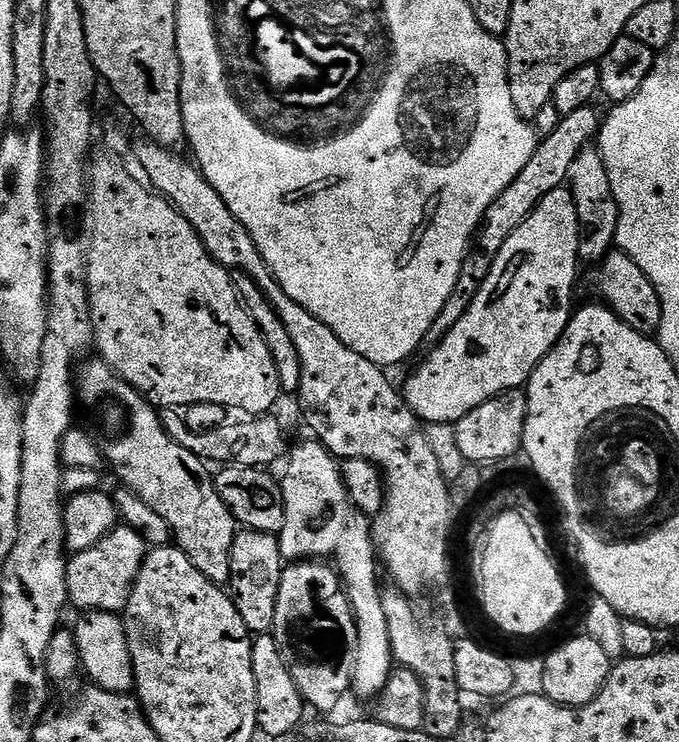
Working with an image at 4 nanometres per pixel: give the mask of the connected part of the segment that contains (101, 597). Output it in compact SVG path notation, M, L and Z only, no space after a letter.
M117 526L94 546L90 546L90 550L75 553L69 559L66 570L69 605L73 609L80 608L81 613L123 613L149 551L149 545L144 543L136 531L127 526Z

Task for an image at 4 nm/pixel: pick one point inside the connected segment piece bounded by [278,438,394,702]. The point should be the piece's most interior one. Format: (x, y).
(320, 520)

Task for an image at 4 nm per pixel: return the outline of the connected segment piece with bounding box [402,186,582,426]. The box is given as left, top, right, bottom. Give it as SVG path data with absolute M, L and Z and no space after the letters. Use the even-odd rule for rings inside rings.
M563 186L546 194L526 222L522 222L522 226L506 238L506 246L502 246L502 254L494 258L490 278L482 282L482 290L478 290L478 298L470 302L470 310L458 318L450 334L446 334L440 344L427 349L428 357L409 374L404 388L402 384L404 401L421 422L428 426L455 425L457 420L470 414L470 410L482 406L482 402L527 385L533 370L542 358L546 358L546 354L550 354L572 320L572 291L576 288L581 231L571 187Z

